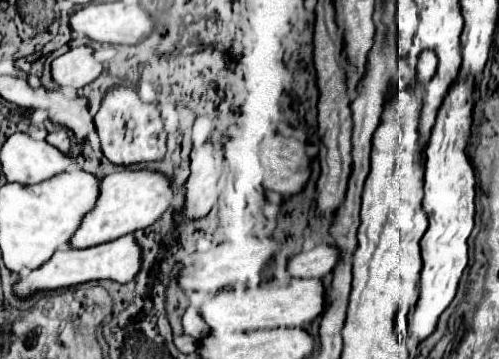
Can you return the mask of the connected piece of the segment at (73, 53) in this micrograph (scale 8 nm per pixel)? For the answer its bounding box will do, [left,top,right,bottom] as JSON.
[51,46,103,88]

